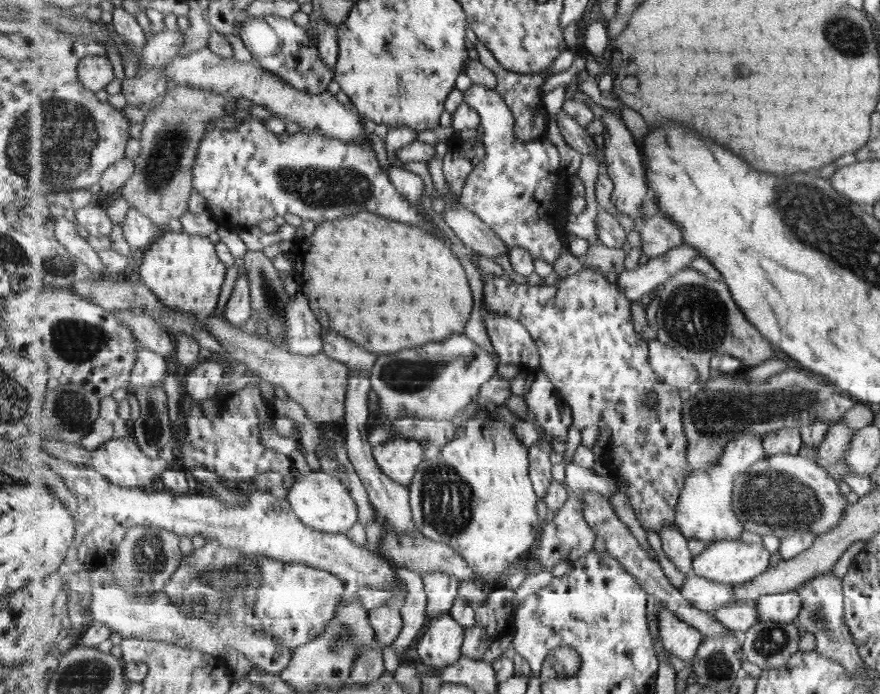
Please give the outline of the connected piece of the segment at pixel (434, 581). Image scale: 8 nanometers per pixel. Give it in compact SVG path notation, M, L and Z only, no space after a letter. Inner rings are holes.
M444 572L423 573L424 587L428 596L429 621L450 612L459 594L462 580Z

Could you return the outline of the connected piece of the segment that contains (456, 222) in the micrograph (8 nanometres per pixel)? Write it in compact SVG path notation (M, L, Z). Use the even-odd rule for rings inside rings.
M448 202L445 203L443 218L469 250L492 258L499 258L501 254L509 256L511 250L507 244L486 222L474 212L467 210L462 203L456 207L450 207Z

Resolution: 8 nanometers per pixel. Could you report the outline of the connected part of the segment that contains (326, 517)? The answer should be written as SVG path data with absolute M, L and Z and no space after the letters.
M322 470L301 476L289 492L289 502L294 507L295 514L307 526L324 533L345 534L351 526L355 526L355 522L359 522L358 502L349 487L342 482L342 479Z

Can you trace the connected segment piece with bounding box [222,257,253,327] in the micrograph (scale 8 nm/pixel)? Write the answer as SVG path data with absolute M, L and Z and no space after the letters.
M243 257L236 259L236 265L239 276L222 317L235 324L235 327L241 327L244 322L247 322L252 317L251 281L249 281L249 273L245 268Z

